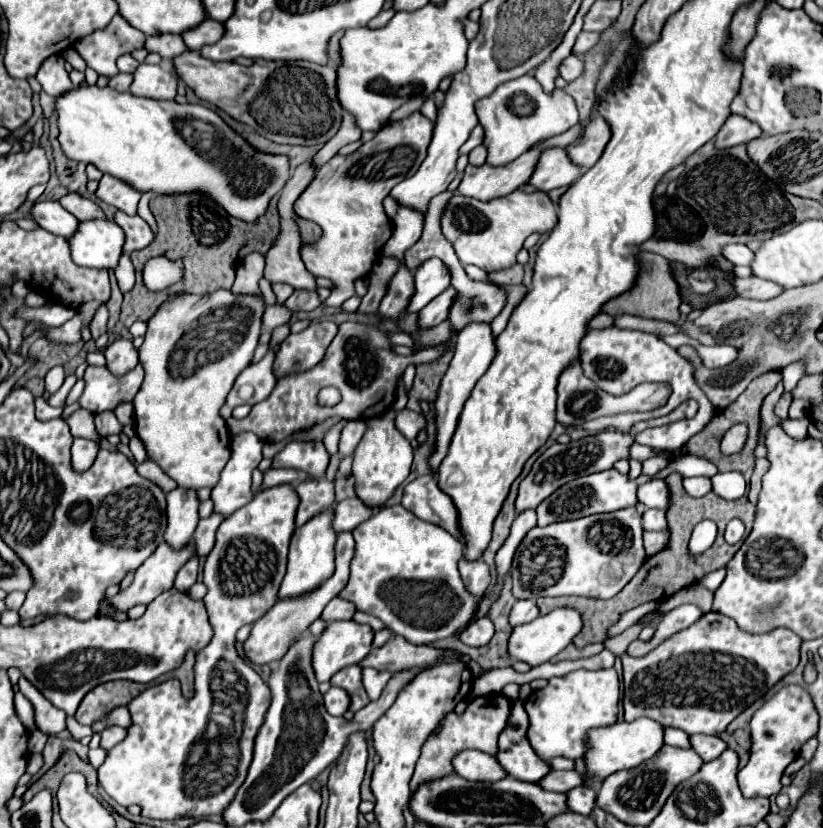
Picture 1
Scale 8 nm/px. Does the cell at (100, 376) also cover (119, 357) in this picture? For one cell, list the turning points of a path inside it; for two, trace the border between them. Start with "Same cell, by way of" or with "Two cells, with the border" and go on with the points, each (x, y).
Two cells, with the border (106, 366), (114, 375), (122, 376), (123, 374), (129, 372), (130, 369), (135, 368), (135, 366), (139, 363)

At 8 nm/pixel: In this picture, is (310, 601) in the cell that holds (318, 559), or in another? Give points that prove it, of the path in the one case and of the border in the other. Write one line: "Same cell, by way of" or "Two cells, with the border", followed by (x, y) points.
Two cells, with the border (278, 599), (289, 599), (293, 596), (313, 591), (335, 573), (338, 533)

